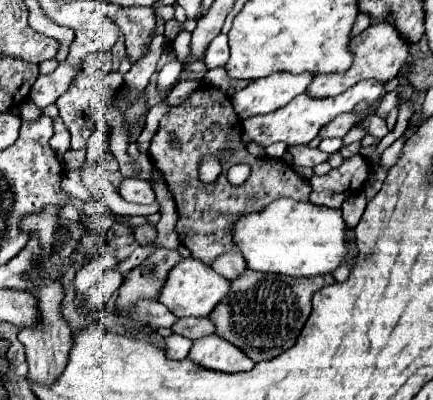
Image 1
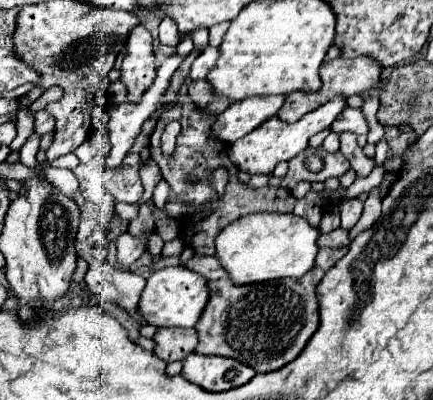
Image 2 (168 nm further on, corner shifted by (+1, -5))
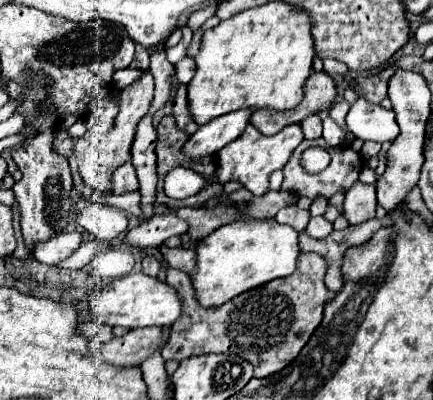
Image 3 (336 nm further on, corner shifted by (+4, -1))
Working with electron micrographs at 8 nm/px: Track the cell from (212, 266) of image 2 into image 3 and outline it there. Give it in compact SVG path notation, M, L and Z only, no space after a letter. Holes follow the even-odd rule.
M160 245L158 249L160 249L160 253L164 255L166 263L168 263L170 267L174 267L174 269L180 269L180 271L188 273L188 271L192 271L194 265L196 265L196 253L194 253L192 247L190 247L190 249L170 249L170 247L166 247L166 245Z

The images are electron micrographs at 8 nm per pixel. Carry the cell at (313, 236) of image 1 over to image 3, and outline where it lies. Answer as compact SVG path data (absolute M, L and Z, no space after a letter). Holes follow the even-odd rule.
M242 219L218 227L196 245L196 269L188 273L196 301L202 307L224 305L232 297L266 285L272 279L288 277L296 269L298 233L274 219Z

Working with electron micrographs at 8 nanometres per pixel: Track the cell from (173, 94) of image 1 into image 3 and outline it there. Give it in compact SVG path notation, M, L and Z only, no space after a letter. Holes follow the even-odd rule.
M142 71L142 77L132 83L130 87L122 89L118 93L118 101L120 101L120 113L116 115L116 121L112 125L112 129L102 135L100 139L94 141L94 145L90 145L86 149L86 153L82 153L82 157L78 159L78 171L80 177L84 179L84 183L88 187L92 187L92 191L96 191L98 195L108 195L112 189L112 173L126 161L130 161L130 147L136 135L136 125L140 123L140 119L148 113L150 103L152 103L152 91L154 91L154 79L150 71Z

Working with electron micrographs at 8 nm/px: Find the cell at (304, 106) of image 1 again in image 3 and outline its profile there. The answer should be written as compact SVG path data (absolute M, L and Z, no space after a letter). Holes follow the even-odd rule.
M248 125L246 131L234 139L232 143L228 143L226 147L222 147L216 155L216 177L214 181L218 183L228 183L228 181L238 181L244 189L248 189L252 195L264 195L270 187L268 187L268 179L276 169L282 169L292 151L302 143L302 129L300 125L288 125L284 127L280 133L266 137L262 135L256 127Z

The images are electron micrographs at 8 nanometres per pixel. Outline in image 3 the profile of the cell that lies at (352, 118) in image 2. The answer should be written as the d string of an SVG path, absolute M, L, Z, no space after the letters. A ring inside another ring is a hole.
M358 97L352 103L346 115L346 125L362 141L388 143L394 141L400 133L392 109L382 109L380 105L372 105L362 97Z

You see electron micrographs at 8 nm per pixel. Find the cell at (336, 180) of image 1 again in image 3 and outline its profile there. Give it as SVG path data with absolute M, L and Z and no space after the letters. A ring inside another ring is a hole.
M290 205L290 207L284 207L278 211L278 215L274 217L278 223L284 223L284 225L290 225L294 227L298 233L302 233L310 221L310 213L300 209L298 205Z

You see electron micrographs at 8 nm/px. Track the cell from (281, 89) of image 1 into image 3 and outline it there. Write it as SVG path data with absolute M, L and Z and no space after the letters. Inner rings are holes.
M240 109L240 113L228 113L224 117L216 117L208 121L208 125L198 127L198 131L186 141L184 155L190 159L202 159L206 155L216 155L230 141L238 139L248 125L250 119L248 109Z

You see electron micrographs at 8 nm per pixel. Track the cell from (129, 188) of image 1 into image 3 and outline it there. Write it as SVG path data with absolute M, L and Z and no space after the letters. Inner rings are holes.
M128 161L120 165L112 177L112 193L128 193L128 191L138 191L138 179L136 179L136 169Z

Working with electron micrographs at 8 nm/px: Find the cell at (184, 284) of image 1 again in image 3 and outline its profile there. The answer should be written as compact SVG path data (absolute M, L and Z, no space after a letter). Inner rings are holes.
M132 273L122 279L116 279L108 283L104 289L98 289L90 297L90 315L92 321L110 325L110 327L126 327L126 329L138 329L138 327L162 327L162 325L172 325L180 315L180 299L178 293L166 285L160 283L154 277L148 277L144 273Z

